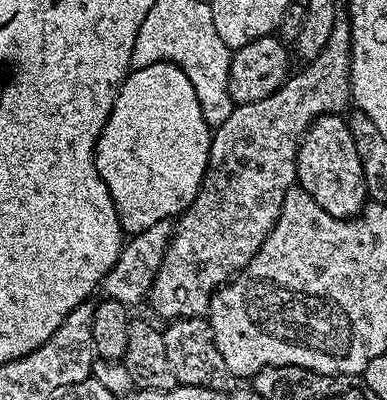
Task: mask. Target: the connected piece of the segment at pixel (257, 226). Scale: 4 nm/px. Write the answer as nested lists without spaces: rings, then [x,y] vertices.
[[[339,17],[335,21],[334,27],[331,29],[331,34],[327,40],[327,45],[323,49],[323,53],[319,53],[319,57],[308,60],[308,62],[302,66],[305,68],[303,68],[298,75],[296,72],[292,77],[286,79],[285,84],[282,85],[278,91],[271,93],[271,97],[263,97],[263,101],[236,104],[231,113],[231,117],[227,117],[227,121],[223,121],[223,125],[219,125],[212,132],[209,141],[209,164],[205,170],[203,181],[199,185],[199,193],[195,197],[195,201],[191,201],[191,205],[185,210],[184,215],[176,220],[173,237],[169,240],[169,248],[163,257],[163,261],[159,265],[159,273],[155,273],[155,281],[151,285],[147,296],[147,304],[149,303],[150,309],[153,310],[159,318],[165,319],[164,321],[172,321],[175,319],[196,319],[198,317],[208,316],[209,299],[212,297],[214,291],[241,272],[251,261],[251,257],[255,257],[255,253],[259,253],[263,241],[271,233],[271,229],[275,225],[275,221],[283,209],[283,201],[287,197],[287,193],[297,183],[297,154],[301,148],[301,138],[308,133],[309,126],[321,115],[341,113],[344,112],[343,109],[345,106],[350,106],[353,93],[353,86],[351,85],[352,60],[353,38],[351,37],[351,25],[349,24],[348,18]]]

